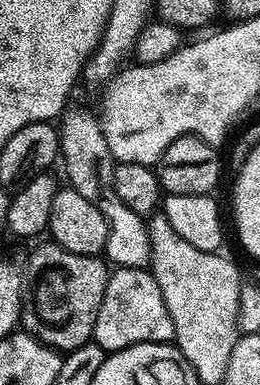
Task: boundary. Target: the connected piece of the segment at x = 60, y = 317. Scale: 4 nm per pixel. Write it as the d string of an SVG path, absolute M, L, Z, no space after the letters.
M46 240L42 246L34 248L24 268L25 299L21 309L24 329L58 352L68 352L90 342L111 273L106 259L67 252L56 242Z

